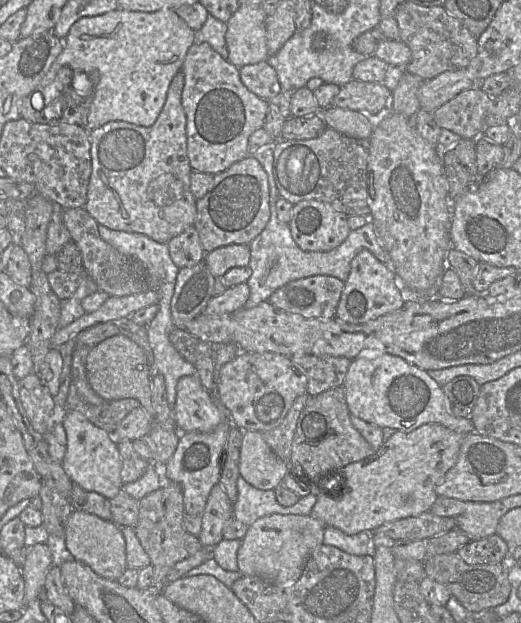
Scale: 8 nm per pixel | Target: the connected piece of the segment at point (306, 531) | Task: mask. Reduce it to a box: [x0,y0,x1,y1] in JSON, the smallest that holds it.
[237,514,325,585]

